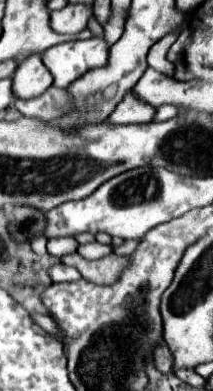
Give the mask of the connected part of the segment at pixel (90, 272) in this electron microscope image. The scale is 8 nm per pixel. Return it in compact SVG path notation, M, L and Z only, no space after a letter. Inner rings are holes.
M68 253L60 259L64 265L72 265L76 267L82 277L94 281L94 283L112 283L118 279L120 275L120 269L124 267L124 257L118 257L114 253L110 253L108 257L102 257L98 261L90 261L90 259L84 259L80 253Z

